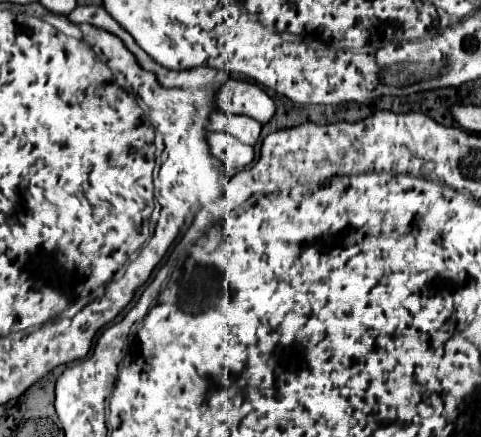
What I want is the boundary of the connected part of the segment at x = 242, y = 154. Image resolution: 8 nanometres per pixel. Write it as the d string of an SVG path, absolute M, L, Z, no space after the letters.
M209 132L207 142L211 152L229 168L229 170L241 170L247 164L251 164L255 152L251 146L241 144L237 138L223 134L223 132Z

